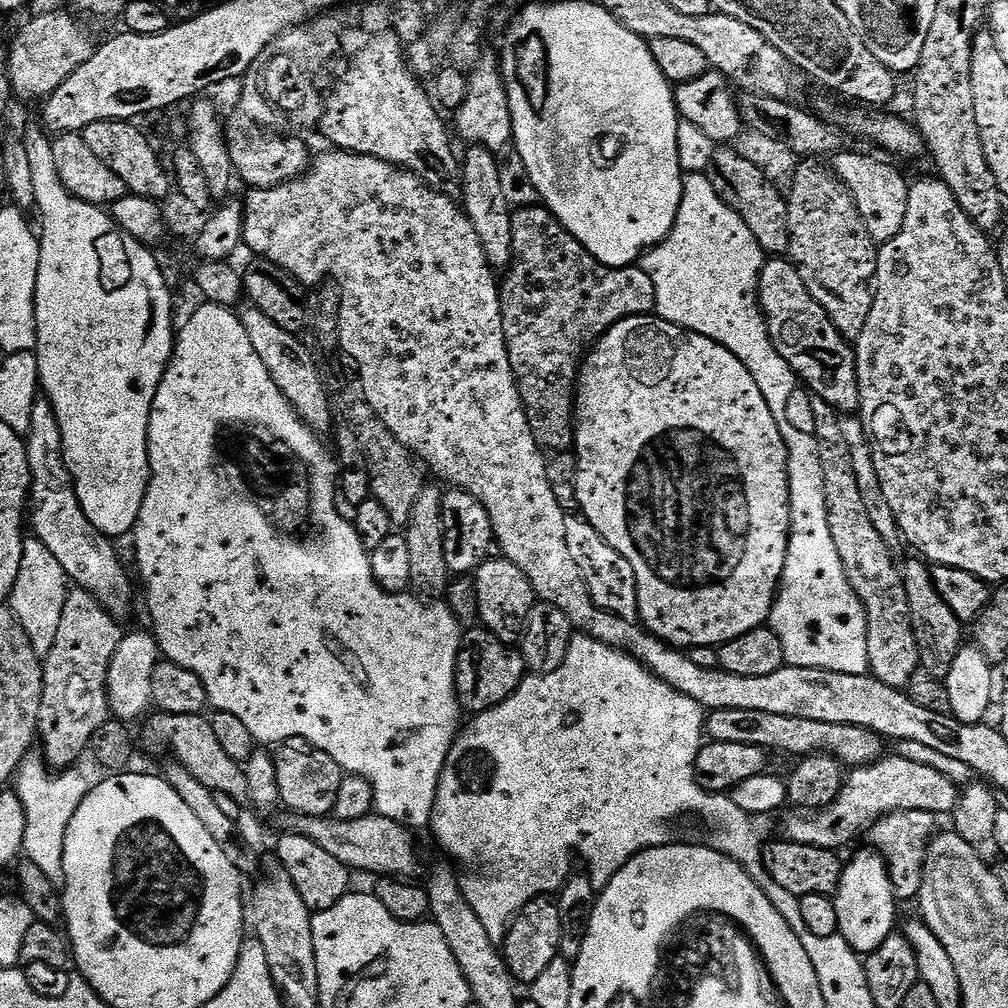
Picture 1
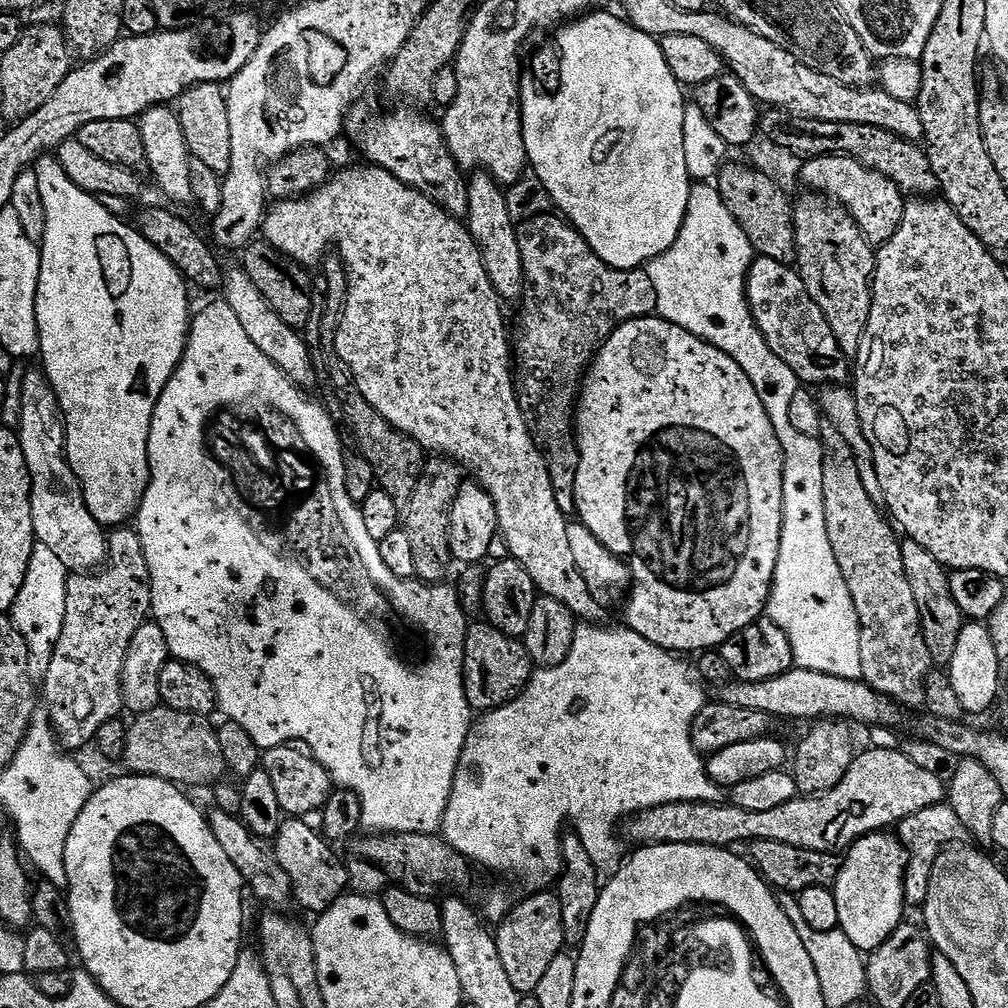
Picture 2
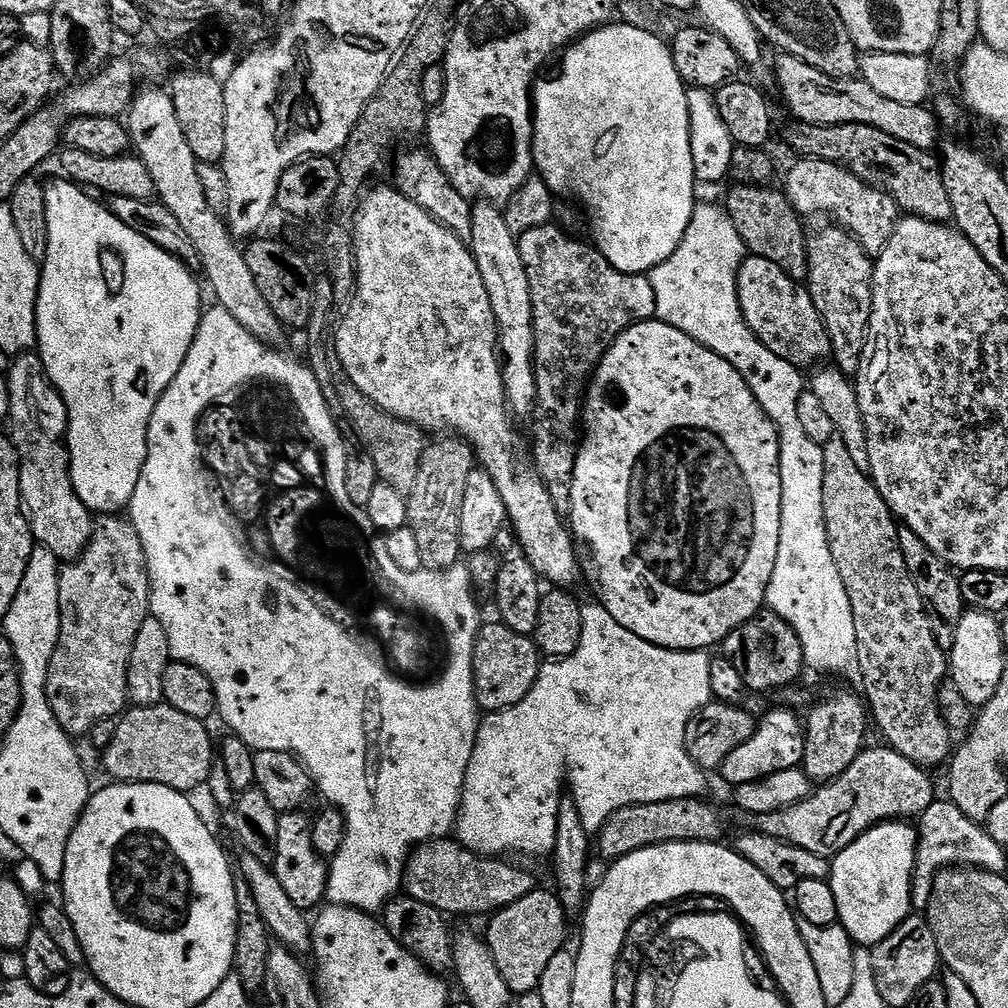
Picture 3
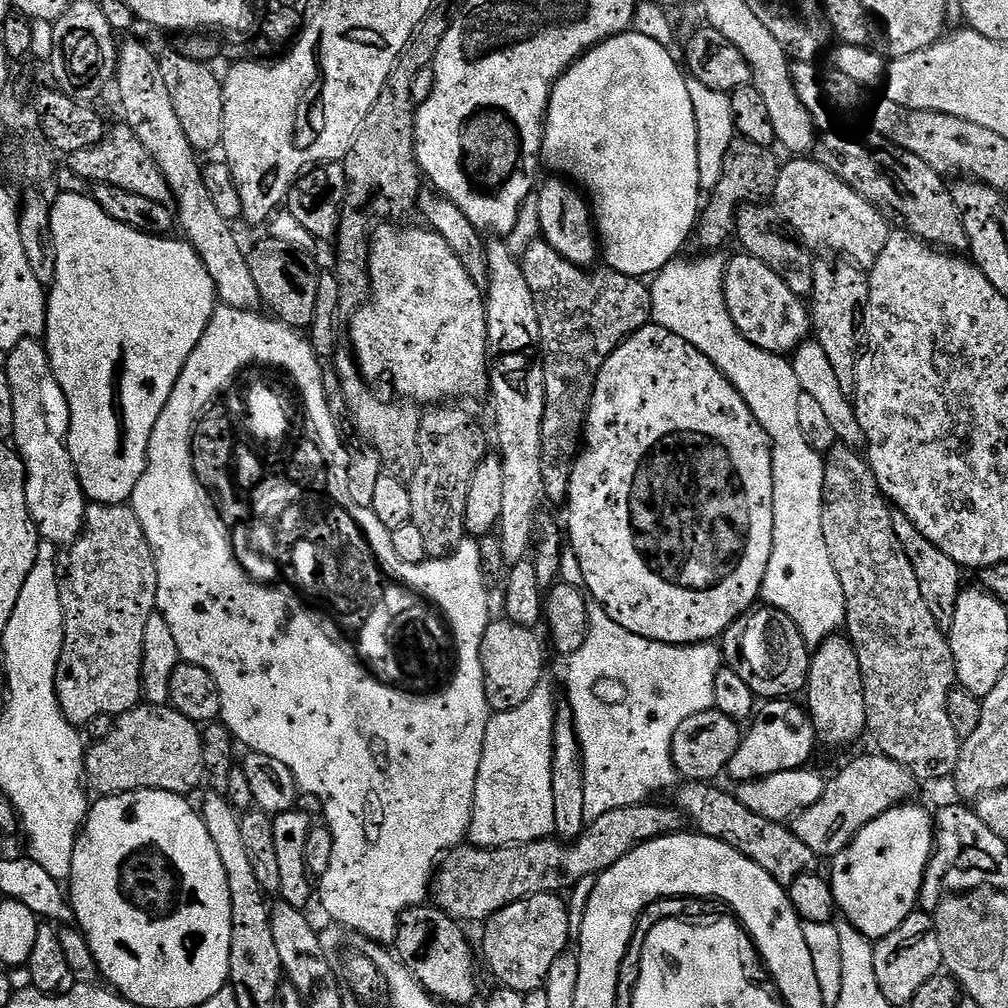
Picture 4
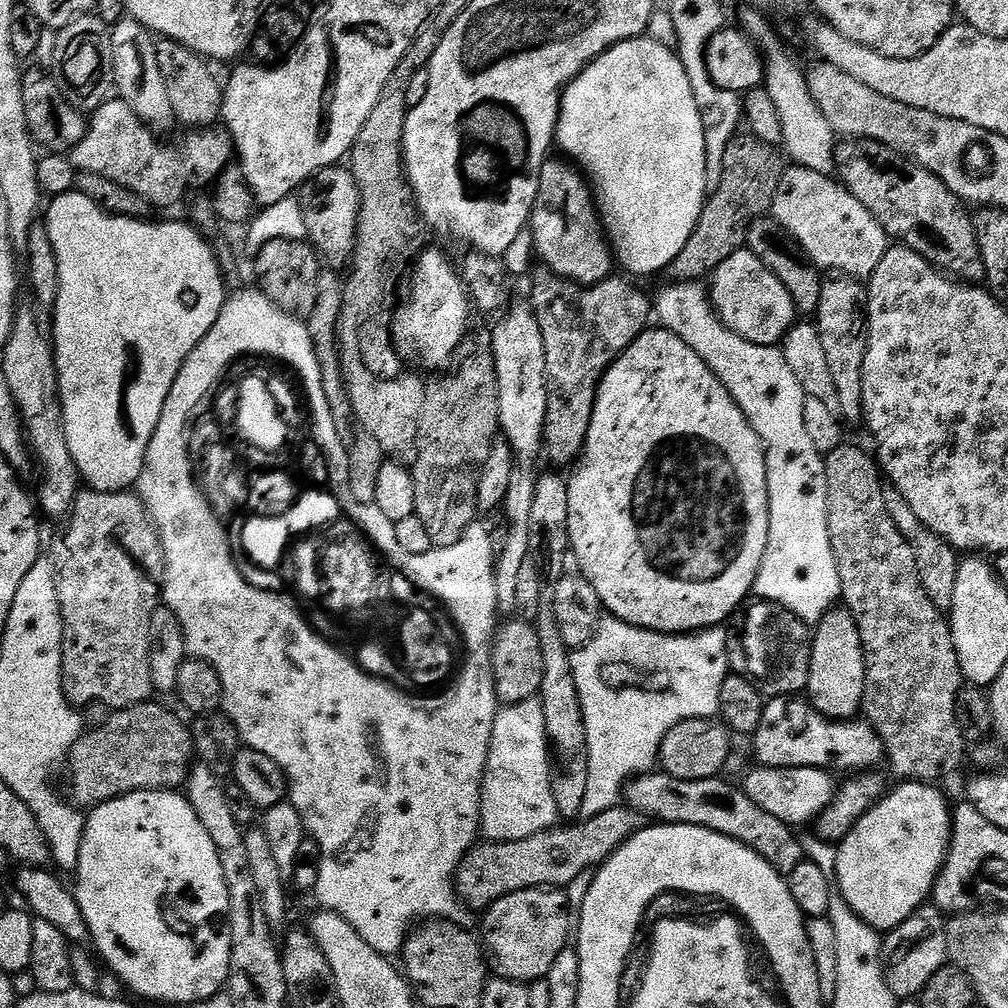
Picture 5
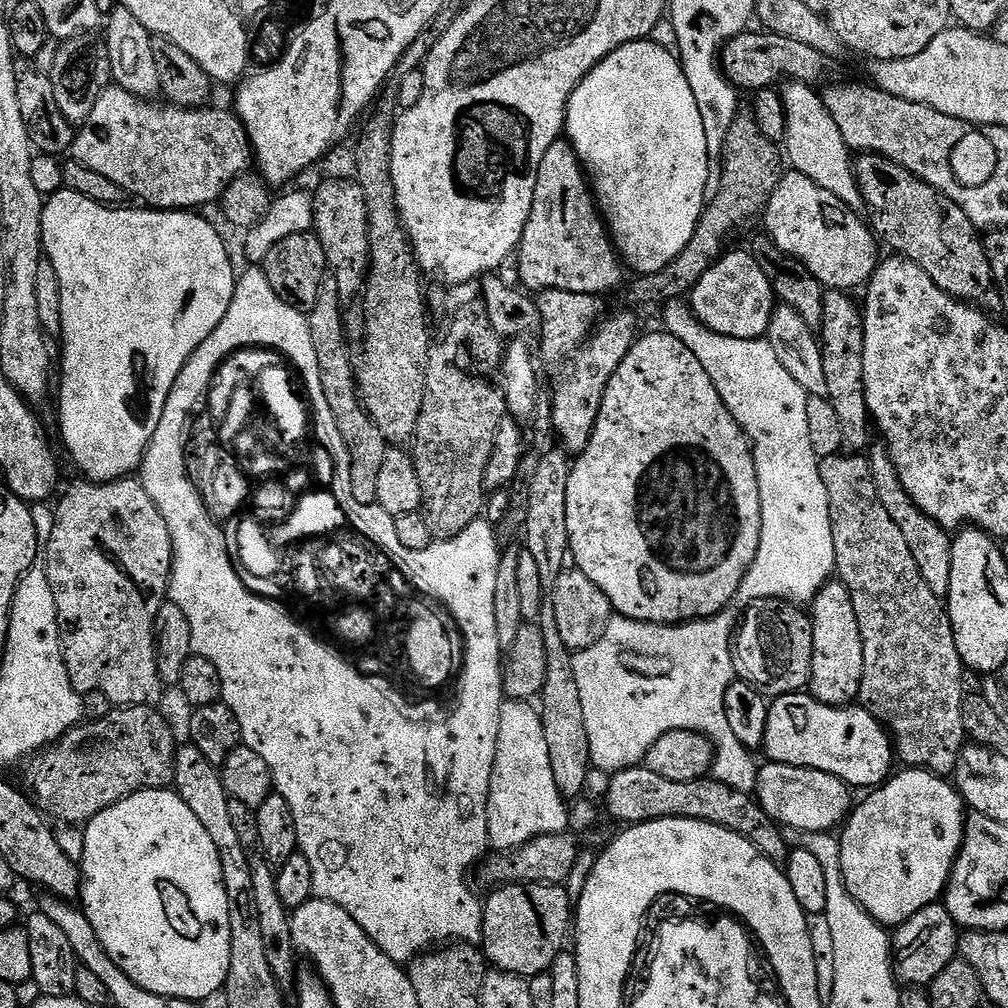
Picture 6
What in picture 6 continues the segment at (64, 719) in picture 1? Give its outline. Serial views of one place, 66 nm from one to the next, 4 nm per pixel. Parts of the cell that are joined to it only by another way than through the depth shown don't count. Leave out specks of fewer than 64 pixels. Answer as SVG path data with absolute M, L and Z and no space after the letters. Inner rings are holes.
M87 478L77 481L64 497L59 497L60 505L54 508L56 521L46 541L46 571L50 590L54 590L60 648L64 652L68 677L76 692L101 692L114 706L159 705L160 695L166 692L156 661L156 615L161 601L148 600L143 586L130 573L123 572L112 556L132 556L132 572L136 576L142 575L144 568L171 569L172 535L139 479L125 478L110 484L97 484Z

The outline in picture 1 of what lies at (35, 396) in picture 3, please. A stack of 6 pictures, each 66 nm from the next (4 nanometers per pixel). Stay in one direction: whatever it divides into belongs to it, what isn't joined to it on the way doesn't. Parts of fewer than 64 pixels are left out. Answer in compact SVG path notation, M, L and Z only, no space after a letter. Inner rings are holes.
M37 399L26 443L28 461L32 467L32 486L30 489L30 528L35 539L41 540L58 558L65 576L75 587L83 588L95 600L99 600L113 616L124 618L132 604L132 584L122 561L116 557L116 548L109 537L103 536L86 518L76 497L76 487L72 475L64 464L64 450L60 447L60 427L52 405L47 399Z

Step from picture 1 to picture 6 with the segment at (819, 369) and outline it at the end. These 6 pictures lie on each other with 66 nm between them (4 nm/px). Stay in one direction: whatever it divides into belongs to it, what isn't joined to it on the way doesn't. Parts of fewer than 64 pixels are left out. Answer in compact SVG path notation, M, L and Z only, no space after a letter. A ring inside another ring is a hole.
M728 250L694 285L690 307L701 323L726 338L759 340L768 335L772 312L778 307L778 301L755 255L751 251Z

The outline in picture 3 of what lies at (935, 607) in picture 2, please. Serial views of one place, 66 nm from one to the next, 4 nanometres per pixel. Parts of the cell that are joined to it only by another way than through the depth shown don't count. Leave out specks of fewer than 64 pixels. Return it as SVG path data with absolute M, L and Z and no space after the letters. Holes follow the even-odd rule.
M901 527L898 532L898 539L902 558L906 562L908 577L914 582L914 590L918 590L918 598L922 598L926 618L930 618L930 630L941 648L951 649L954 634L958 630L958 622L964 617L966 611L960 589L960 576L939 560L930 550L930 546L926 546L926 542L922 542L922 538L918 538L918 534L914 534L914 530Z

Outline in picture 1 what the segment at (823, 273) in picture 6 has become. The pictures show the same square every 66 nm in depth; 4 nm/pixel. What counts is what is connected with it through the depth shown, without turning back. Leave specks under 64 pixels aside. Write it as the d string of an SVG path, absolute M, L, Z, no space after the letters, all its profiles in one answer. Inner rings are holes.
M841 150L831 157L831 171L848 187L848 192L858 206L858 214L862 214L862 222L866 222L866 230L877 245L886 243L898 230L902 230L902 222L906 214L906 198L909 181L892 164L879 160L876 156L867 156L864 152L848 152Z

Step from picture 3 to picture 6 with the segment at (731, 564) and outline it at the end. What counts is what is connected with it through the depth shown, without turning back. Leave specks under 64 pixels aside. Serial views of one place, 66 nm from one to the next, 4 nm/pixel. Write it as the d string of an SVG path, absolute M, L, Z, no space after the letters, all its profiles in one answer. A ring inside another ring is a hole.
M666 330L659 331L652 332L649 336L641 335L637 339L631 350L626 354L626 358L622 358L622 366L618 366L618 370L614 370L614 378L610 378L610 382L606 386L606 394L602 398L602 410L598 414L598 422L594 426L594 434L590 438L586 450L575 457L572 473L570 474L570 482L566 486L566 530L568 531L568 550L571 563L573 560L576 563L573 565L579 572L586 574L586 578L590 578L590 582L594 582L594 586L598 586L598 590L602 590L602 594L606 594L606 598L612 603L612 610L615 615L625 616L631 620L646 622L647 624L686 624L689 620L708 620L712 616L717 616L719 612L725 611L731 605L728 603L732 599L735 601L739 597L742 578L746 578L746 574L754 562L754 554L758 552L761 530L760 495L758 494L758 476L754 470L752 446L749 444L748 437L745 436L744 431L738 426L736 419L730 414L728 407L722 402L722 398L718 394L710 374L706 374L706 370L702 370L702 362L698 362L698 358L694 358L692 351L677 336L671 336Z

